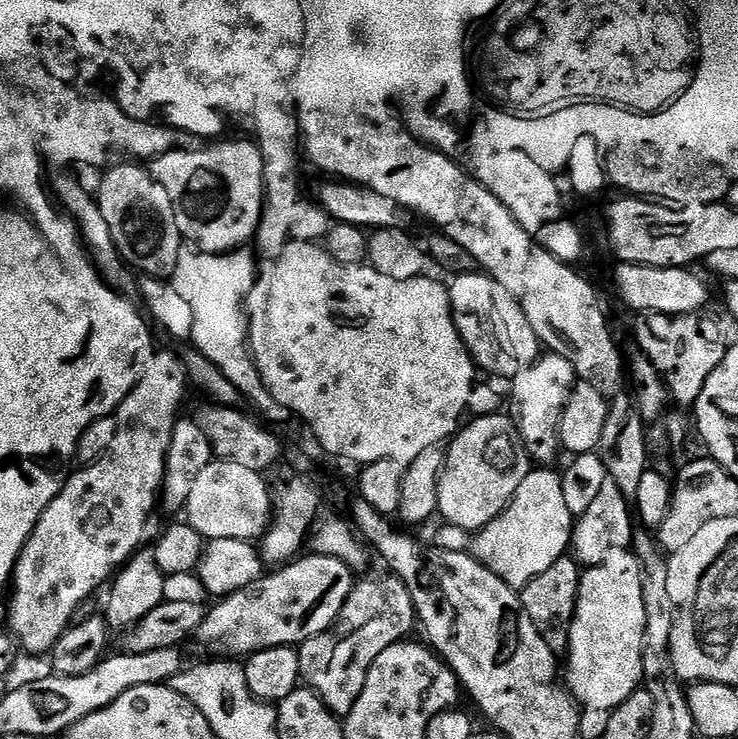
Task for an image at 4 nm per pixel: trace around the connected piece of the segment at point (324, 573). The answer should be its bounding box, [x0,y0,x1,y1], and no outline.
[198,555,354,658]

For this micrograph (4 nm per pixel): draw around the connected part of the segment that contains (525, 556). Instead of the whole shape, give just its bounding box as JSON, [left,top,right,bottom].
[471,468,574,590]

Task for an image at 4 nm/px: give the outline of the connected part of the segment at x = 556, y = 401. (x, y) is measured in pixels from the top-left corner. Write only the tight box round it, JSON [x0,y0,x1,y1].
[510,354,578,466]

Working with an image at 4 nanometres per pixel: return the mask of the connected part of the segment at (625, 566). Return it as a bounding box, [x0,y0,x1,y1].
[566,550,646,708]

